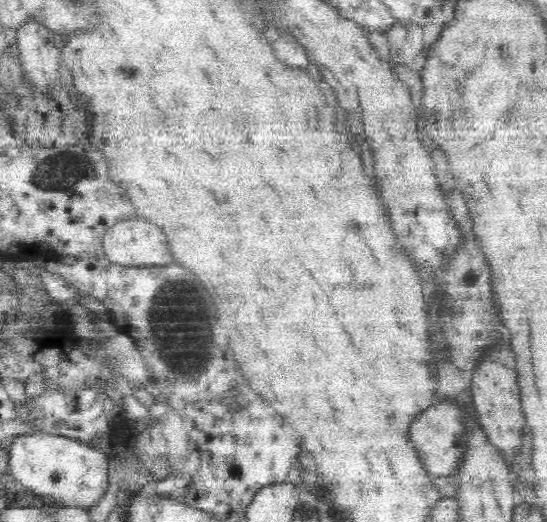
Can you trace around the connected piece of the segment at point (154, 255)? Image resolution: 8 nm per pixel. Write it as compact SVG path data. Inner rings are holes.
M126 216L113 224L103 236L103 250L112 262L119 262L134 268L138 266L166 265L174 262L174 256L168 250L168 240L162 228L156 224L140 218L140 216Z

